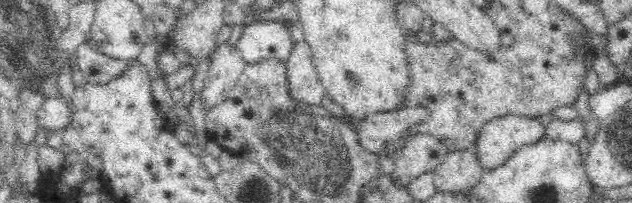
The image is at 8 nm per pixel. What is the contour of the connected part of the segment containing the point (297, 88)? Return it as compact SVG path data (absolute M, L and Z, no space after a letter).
M305 39L295 42L292 54L285 63L292 98L306 104L321 105L327 94L319 82L314 68L312 49Z

